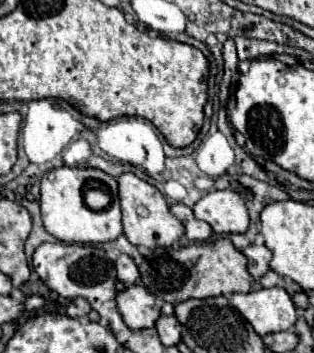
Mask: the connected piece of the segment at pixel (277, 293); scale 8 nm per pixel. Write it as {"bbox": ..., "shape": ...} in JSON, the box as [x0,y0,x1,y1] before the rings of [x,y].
{"bbox":[230,287,296,335],"shape":[[[280,287],[234,293],[230,303],[242,313],[258,335],[292,331],[296,325],[296,307],[292,297]]]}

